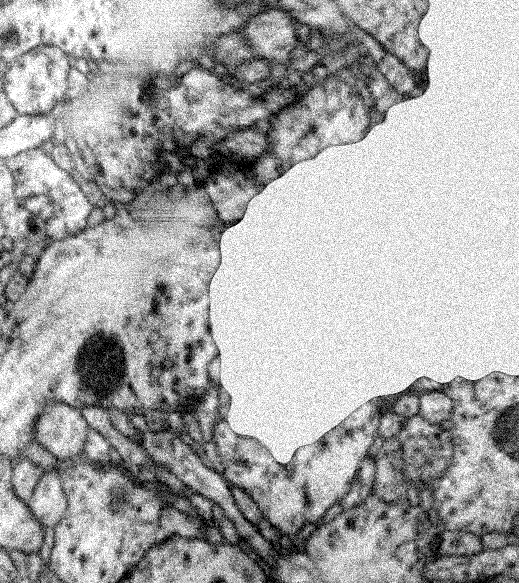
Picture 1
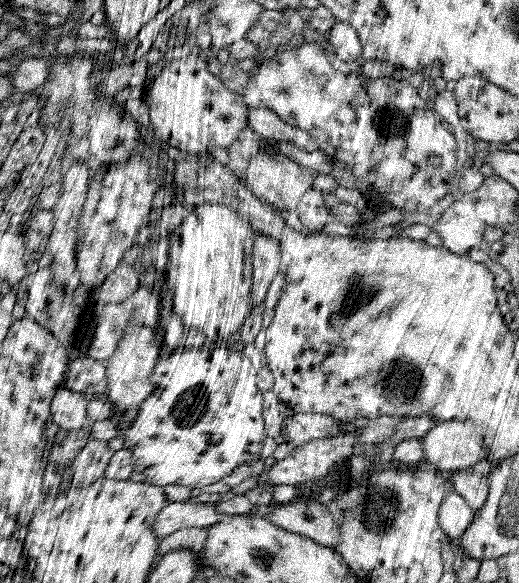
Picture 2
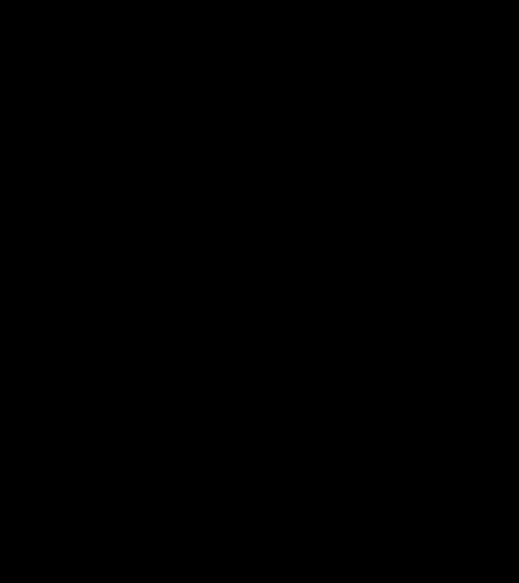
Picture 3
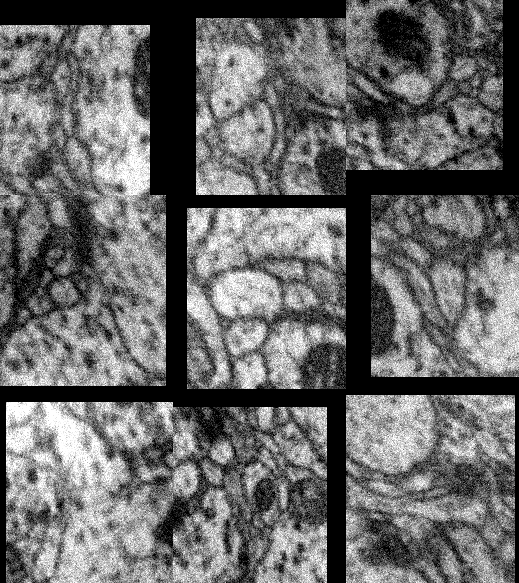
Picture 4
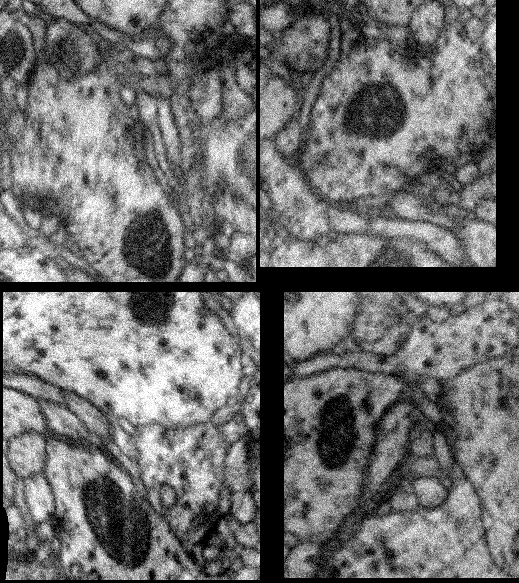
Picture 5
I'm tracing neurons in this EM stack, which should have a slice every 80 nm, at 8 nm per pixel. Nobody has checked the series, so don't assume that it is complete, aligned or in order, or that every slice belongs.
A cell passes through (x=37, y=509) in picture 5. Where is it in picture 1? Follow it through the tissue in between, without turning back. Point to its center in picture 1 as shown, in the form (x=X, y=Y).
(x=47, y=504)

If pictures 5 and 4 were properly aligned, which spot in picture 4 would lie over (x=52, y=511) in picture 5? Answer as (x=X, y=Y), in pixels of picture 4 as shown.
(x=256, y=384)

